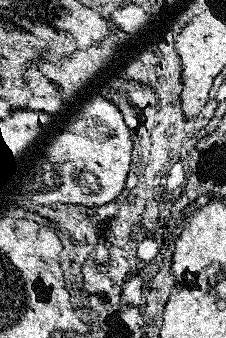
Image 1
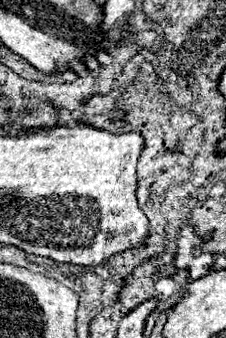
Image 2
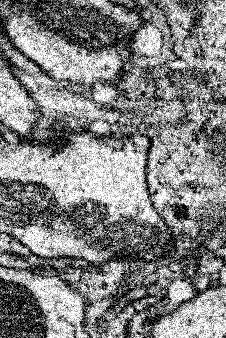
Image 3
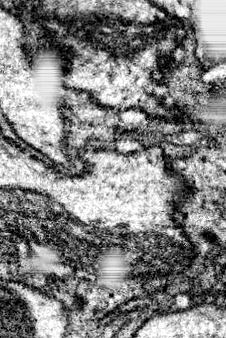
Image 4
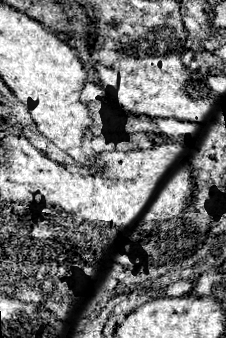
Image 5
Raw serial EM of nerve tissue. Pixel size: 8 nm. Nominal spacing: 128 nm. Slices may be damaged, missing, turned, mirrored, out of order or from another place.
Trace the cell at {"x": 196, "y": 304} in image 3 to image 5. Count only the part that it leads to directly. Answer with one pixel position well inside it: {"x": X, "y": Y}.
{"x": 168, "y": 333}

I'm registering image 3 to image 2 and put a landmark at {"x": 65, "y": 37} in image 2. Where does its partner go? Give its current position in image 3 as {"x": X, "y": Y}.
{"x": 67, "y": 33}

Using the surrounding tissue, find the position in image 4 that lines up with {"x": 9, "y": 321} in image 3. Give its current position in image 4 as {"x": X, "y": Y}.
{"x": 3, "y": 323}

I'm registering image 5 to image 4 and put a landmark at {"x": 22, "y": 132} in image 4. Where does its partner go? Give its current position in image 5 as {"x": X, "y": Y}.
{"x": 30, "y": 136}

